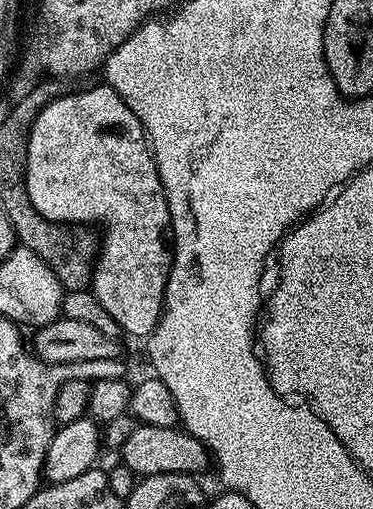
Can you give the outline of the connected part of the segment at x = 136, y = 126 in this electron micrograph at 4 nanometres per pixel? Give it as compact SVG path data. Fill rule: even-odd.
M107 85L89 87L86 91L73 91L70 95L50 98L49 104L35 117L29 130L27 157L25 158L25 188L31 205L44 219L56 223L96 225L97 215L109 215L117 203L125 203L125 183L161 183L153 179L157 166L145 137L145 130L127 109L123 97Z

